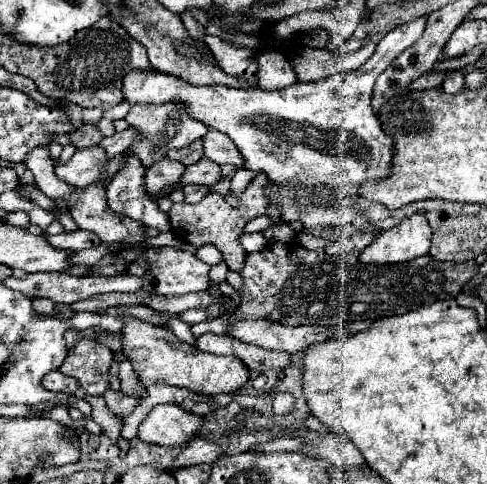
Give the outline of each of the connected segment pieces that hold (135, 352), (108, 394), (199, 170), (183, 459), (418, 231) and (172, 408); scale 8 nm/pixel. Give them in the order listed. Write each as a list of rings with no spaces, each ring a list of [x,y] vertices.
[[[121,316],[125,322],[123,328],[123,350],[127,360],[133,364],[139,382],[147,388],[151,384],[169,384],[187,388],[195,394],[219,394],[219,392],[237,392],[249,380],[249,370],[233,356],[213,356],[197,350],[191,344],[181,342],[171,330],[141,322],[133,316]]]
[[[113,388],[105,390],[103,398],[107,400],[109,410],[115,412],[115,414],[119,414],[119,416],[123,416],[123,418],[127,418],[127,416],[135,410],[137,402],[141,402],[141,398],[129,396],[129,394],[125,394],[125,392],[121,392],[121,390],[113,390]]]
[[[201,158],[183,174],[183,184],[217,184],[221,180],[221,168],[209,158]]]
[[[195,438],[195,440],[191,440],[189,446],[183,448],[181,454],[175,458],[175,466],[173,466],[173,468],[203,464],[203,462],[213,464],[221,454],[223,454],[223,450],[221,450],[221,446],[217,446],[215,442],[209,442],[209,440],[203,440],[203,438]]]
[[[413,214],[399,226],[379,234],[359,256],[365,264],[397,264],[425,256],[431,244],[431,226],[425,214]]]
[[[157,404],[139,426],[139,438],[159,446],[187,446],[201,430],[203,416],[185,412],[175,404]]]

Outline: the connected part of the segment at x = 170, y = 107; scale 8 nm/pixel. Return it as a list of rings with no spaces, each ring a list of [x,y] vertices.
[[[163,104],[163,106],[131,106],[131,108],[129,108],[129,114],[125,116],[125,120],[127,120],[129,126],[133,126],[133,128],[139,132],[139,140],[133,142],[123,154],[119,154],[119,156],[115,156],[113,160],[109,160],[109,166],[105,166],[105,174],[103,174],[101,180],[99,180],[99,182],[103,182],[103,184],[107,184],[107,182],[121,170],[121,166],[125,166],[125,158],[127,158],[127,156],[139,158],[141,164],[143,164],[145,168],[149,168],[149,166],[153,166],[153,162],[159,162],[161,158],[165,158],[171,148],[181,150],[181,148],[189,146],[191,142],[201,140],[201,138],[207,134],[207,126],[201,124],[201,122],[197,122],[197,120],[193,120],[193,118],[191,118],[181,106],[177,106],[177,104]]]

